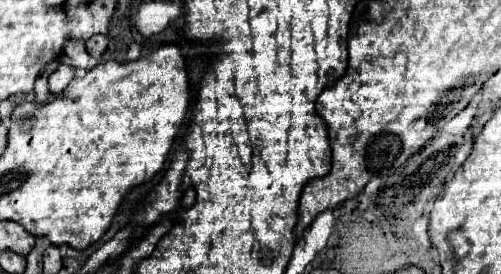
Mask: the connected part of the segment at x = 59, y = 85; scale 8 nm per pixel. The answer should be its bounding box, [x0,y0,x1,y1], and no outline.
[49,64,75,94]

